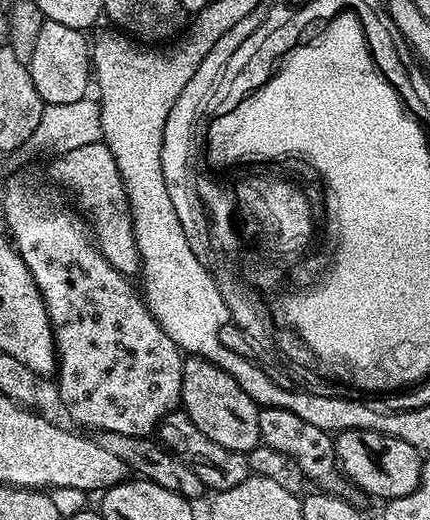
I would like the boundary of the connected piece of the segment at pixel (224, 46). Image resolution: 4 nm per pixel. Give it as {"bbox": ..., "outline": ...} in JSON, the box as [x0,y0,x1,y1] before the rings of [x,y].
{"bbox":[161,24,250,267],"outline":[[[242,24],[231,28],[211,52],[207,52],[207,60],[199,64],[195,76],[187,83],[187,88],[179,92],[179,100],[175,100],[175,108],[171,108],[171,116],[167,116],[167,124],[163,128],[163,146],[161,156],[163,158],[163,180],[167,180],[167,196],[171,196],[171,204],[175,204],[175,212],[179,215],[179,224],[183,224],[183,232],[187,236],[187,244],[191,244],[191,252],[203,265],[212,267],[213,242],[211,237],[211,219],[206,207],[201,207],[201,198],[197,190],[192,186],[193,182],[193,133],[196,132],[196,122],[203,114],[203,104],[208,103],[211,97],[211,88],[216,87],[221,79],[221,73],[231,60],[233,53],[239,48],[239,44],[250,32],[248,25]]]}

